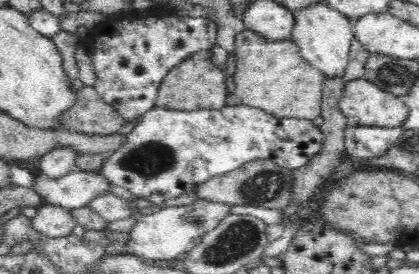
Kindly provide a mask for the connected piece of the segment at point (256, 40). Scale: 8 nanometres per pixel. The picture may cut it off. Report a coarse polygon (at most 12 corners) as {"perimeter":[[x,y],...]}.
{"perimeter":[[237,33],[235,96],[277,117],[322,113],[324,74],[293,39]]}

